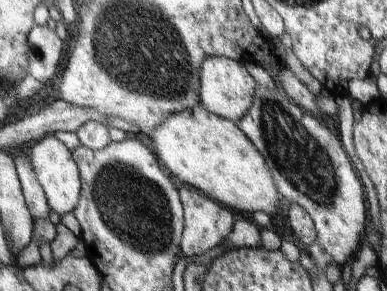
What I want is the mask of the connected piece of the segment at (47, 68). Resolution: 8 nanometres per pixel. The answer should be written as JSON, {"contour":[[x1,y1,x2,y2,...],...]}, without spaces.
{"contour":[[33,27,28,38,28,74,41,84,50,83,60,72,63,43,52,28]]}

